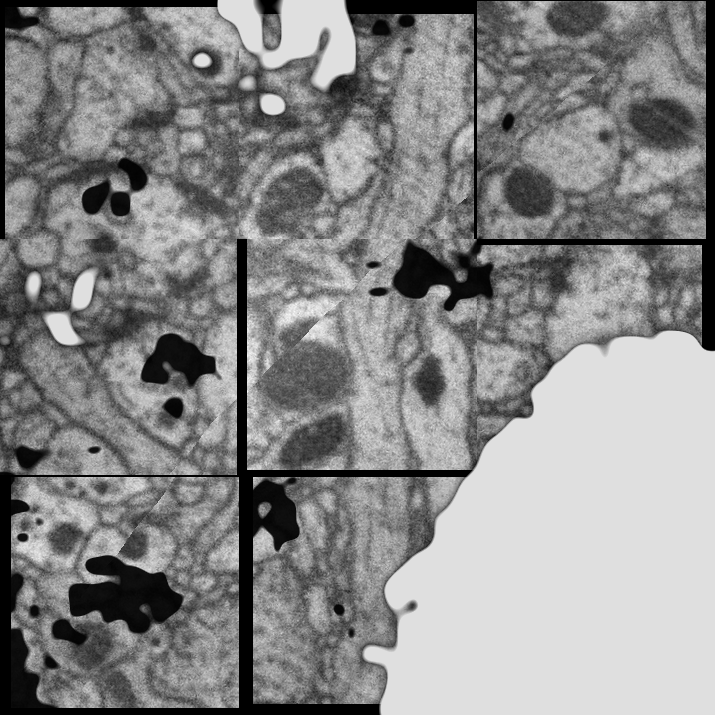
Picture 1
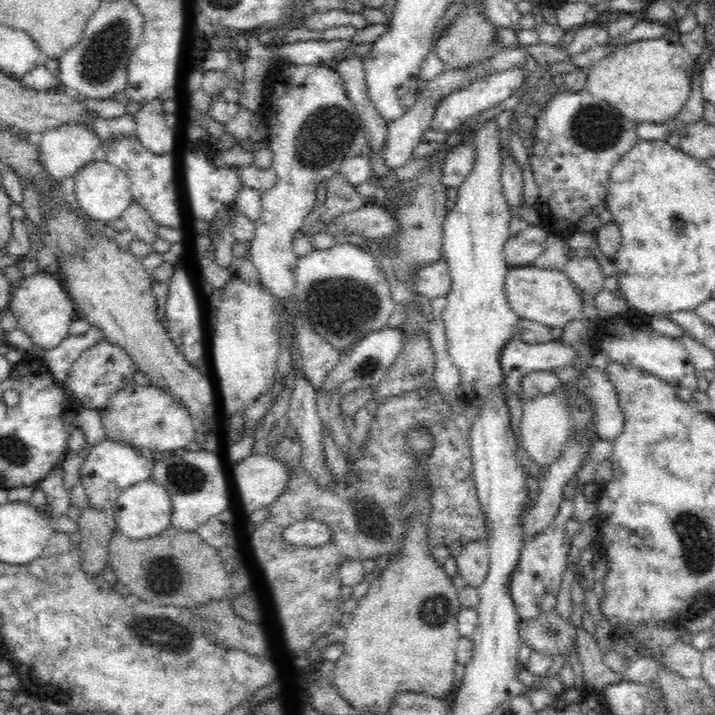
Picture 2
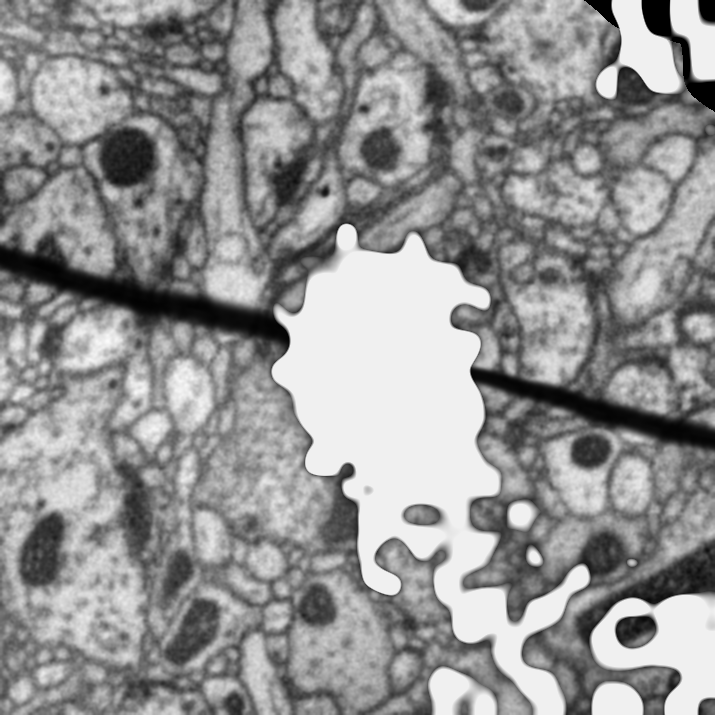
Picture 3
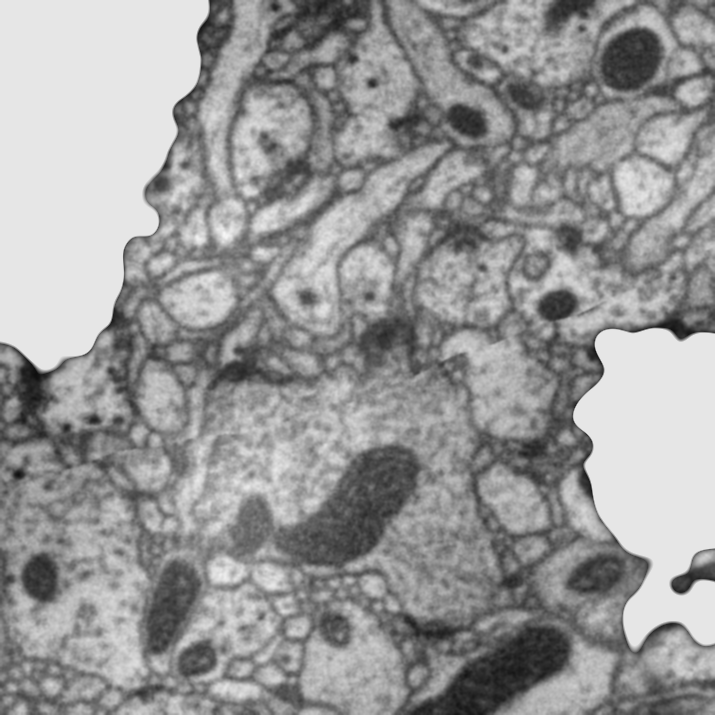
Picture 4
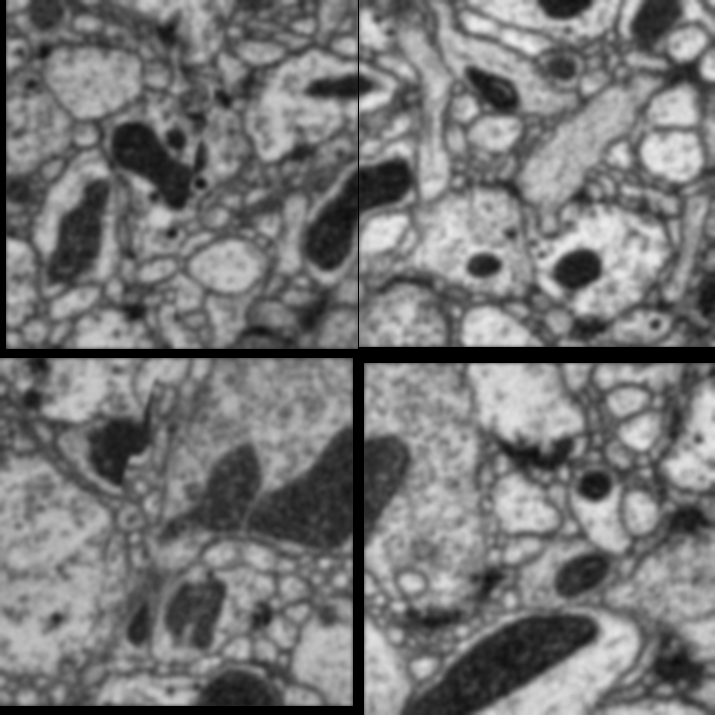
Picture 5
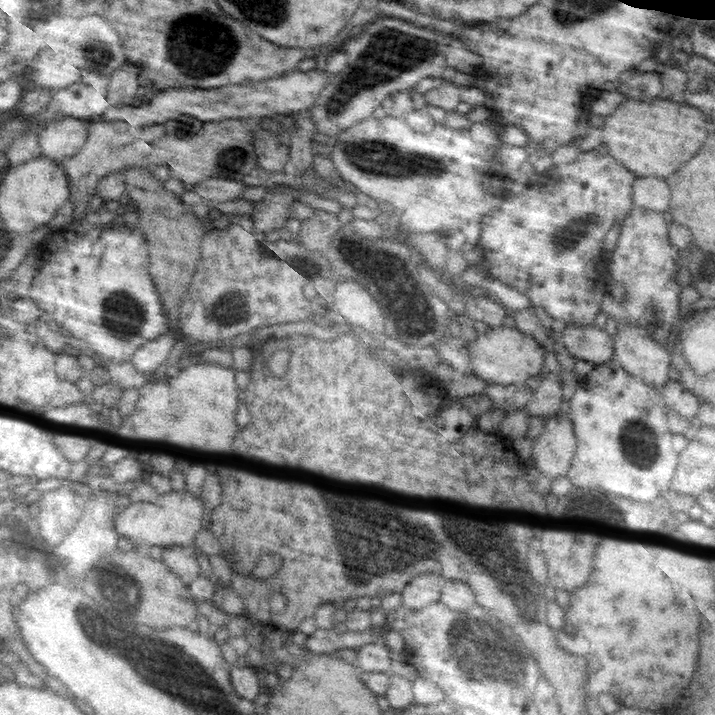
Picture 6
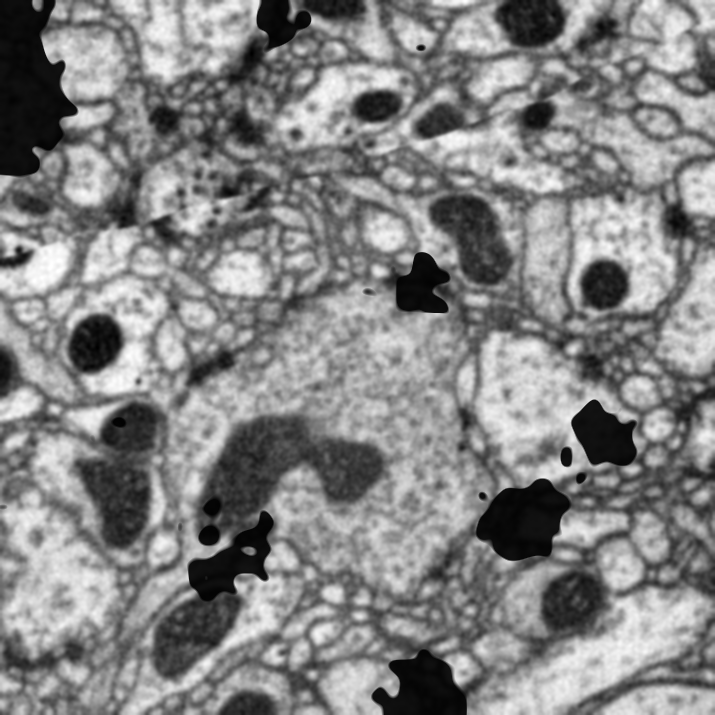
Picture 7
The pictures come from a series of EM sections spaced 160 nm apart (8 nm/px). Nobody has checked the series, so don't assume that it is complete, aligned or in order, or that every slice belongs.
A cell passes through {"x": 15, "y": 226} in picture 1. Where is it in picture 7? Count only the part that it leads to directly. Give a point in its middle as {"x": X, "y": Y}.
{"x": 660, "y": 123}

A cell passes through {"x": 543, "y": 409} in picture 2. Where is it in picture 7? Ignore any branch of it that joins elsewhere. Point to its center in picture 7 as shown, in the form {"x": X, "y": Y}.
{"x": 171, "y": 342}

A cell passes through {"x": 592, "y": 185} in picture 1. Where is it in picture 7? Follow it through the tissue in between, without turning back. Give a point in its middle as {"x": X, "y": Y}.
{"x": 84, "y": 65}

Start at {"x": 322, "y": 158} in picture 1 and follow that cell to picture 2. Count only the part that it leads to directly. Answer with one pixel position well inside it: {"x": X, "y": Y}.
{"x": 392, "y": 72}

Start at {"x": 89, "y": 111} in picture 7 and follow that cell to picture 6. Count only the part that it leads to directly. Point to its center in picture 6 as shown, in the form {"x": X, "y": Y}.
{"x": 652, "y": 193}

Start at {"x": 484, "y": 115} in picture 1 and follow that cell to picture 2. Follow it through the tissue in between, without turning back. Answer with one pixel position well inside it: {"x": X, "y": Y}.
{"x": 490, "y": 90}

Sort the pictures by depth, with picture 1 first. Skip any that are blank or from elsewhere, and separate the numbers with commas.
1, 2, 3, 4, 5, 6, 7

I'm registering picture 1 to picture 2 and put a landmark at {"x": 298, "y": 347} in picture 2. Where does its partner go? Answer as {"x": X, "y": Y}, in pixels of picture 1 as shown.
{"x": 261, "y": 407}

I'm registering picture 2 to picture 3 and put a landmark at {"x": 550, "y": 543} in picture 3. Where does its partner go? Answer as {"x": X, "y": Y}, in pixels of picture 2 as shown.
{"x": 228, "y": 561}

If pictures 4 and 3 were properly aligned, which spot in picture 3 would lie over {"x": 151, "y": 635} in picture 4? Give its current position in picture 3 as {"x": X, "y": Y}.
{"x": 143, "y": 625}

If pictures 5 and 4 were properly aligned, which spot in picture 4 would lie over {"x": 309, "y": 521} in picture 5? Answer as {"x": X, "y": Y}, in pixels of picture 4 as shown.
{"x": 322, "y": 542}

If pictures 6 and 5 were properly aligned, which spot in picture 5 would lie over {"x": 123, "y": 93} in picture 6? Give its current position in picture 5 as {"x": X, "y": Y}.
{"x": 631, "y": 40}

